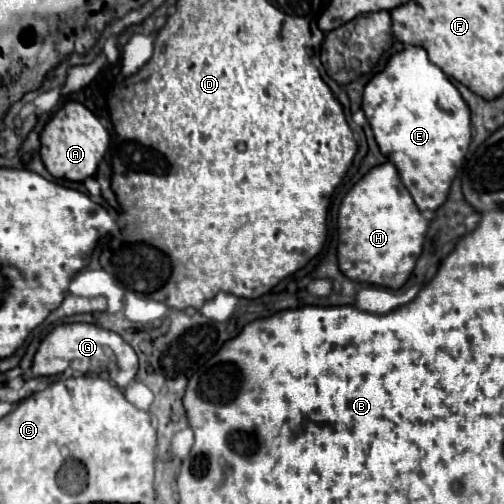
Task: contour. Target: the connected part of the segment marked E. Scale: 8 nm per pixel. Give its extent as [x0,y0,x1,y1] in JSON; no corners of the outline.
[362,46,470,210]

